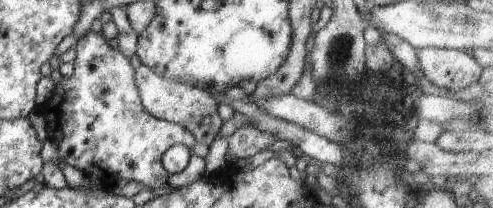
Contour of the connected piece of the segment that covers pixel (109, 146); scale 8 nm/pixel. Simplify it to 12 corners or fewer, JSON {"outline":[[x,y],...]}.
{"outline":[[103,35],[39,108],[55,162],[98,184],[168,182],[161,155],[196,138],[143,108]]}

